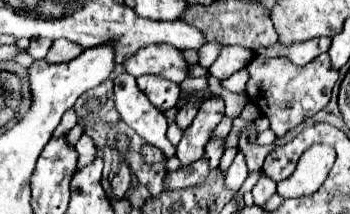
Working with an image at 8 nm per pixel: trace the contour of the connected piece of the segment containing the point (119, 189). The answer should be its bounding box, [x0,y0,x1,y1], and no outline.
[111,164,131,198]

